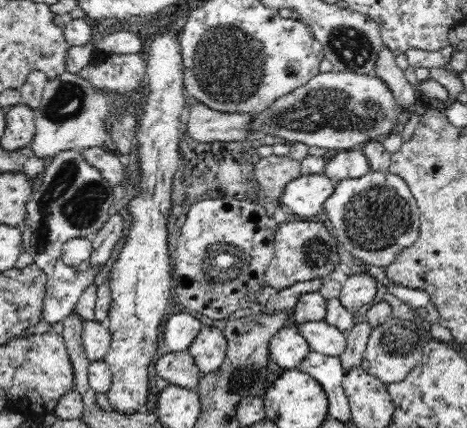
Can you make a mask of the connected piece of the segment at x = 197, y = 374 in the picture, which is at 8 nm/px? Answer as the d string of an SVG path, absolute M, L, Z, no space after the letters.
M169 352L156 362L157 375L169 380L170 384L197 389L203 375L191 352Z

